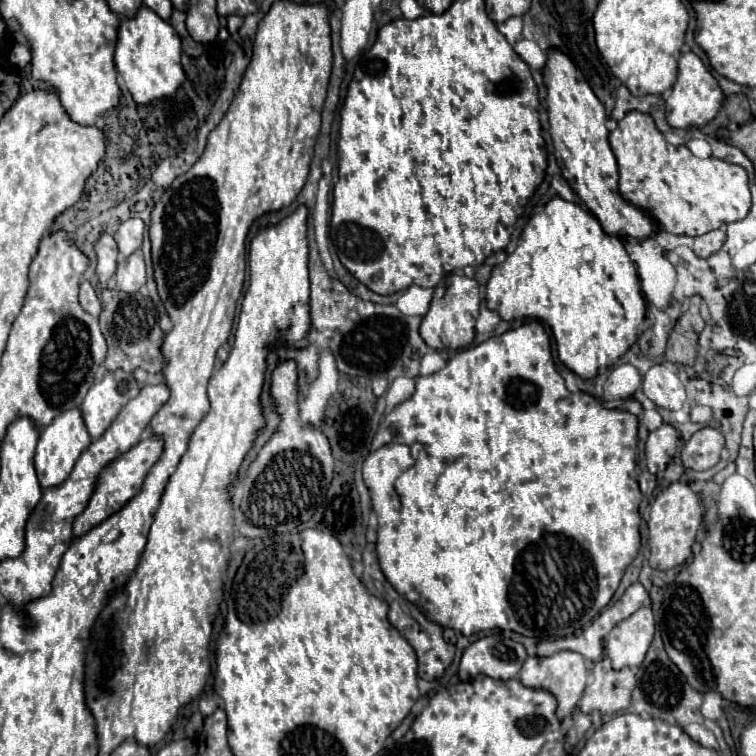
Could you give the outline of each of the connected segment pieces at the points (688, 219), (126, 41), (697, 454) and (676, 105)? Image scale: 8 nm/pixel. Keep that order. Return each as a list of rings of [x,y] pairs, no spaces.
[[[627,112],[625,118],[619,122],[619,126],[609,134],[609,144],[613,148],[613,154],[617,158],[617,164],[619,164],[619,192],[623,194],[623,198],[633,206],[641,208],[643,212],[647,212],[657,224],[659,224],[659,230],[661,232],[669,232],[669,234],[685,234],[685,236],[701,236],[705,232],[711,232],[711,230],[717,230],[721,228],[721,224],[731,224],[731,222],[737,222],[737,220],[743,220],[751,208],[751,194],[749,194],[749,184],[747,184],[747,172],[741,168],[741,166],[735,166],[735,164],[729,164],[725,160],[717,160],[717,158],[697,158],[691,154],[691,150],[687,146],[671,146],[665,142],[663,134],[655,128],[653,124],[653,118],[649,114],[643,114],[643,112]]]
[[[141,6],[133,18],[121,18],[115,44],[115,66],[137,104],[147,104],[151,100],[173,96],[185,80],[181,68],[179,34],[167,20],[157,16],[151,8]]]
[[[701,428],[685,442],[681,450],[681,460],[685,468],[709,470],[719,462],[719,454],[725,448],[725,438],[715,428]]]
[[[687,52],[679,58],[679,74],[677,82],[671,88],[671,94],[665,100],[665,116],[671,128],[689,128],[689,126],[705,126],[715,118],[723,104],[723,92],[713,78],[713,74],[705,68],[705,64],[693,54]]]

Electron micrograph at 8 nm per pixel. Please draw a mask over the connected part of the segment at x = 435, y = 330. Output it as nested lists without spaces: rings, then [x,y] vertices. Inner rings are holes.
[[[447,274],[443,282],[433,292],[433,300],[429,306],[429,312],[423,316],[419,334],[425,340],[425,344],[439,352],[455,352],[459,348],[465,348],[471,344],[475,336],[475,318],[479,314],[481,306],[481,292],[473,278],[459,276],[459,274]]]

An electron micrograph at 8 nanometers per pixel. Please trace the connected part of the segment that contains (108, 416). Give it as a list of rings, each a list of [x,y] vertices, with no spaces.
[[[123,370],[107,372],[105,378],[93,384],[81,404],[81,414],[87,426],[87,432],[97,440],[121,412],[121,408],[139,394],[139,384],[133,374]]]

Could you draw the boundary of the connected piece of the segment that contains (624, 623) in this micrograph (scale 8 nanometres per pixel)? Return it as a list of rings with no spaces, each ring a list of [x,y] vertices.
[[[643,606],[627,620],[621,620],[607,638],[605,656],[615,670],[641,666],[655,634],[655,620],[651,608]]]

